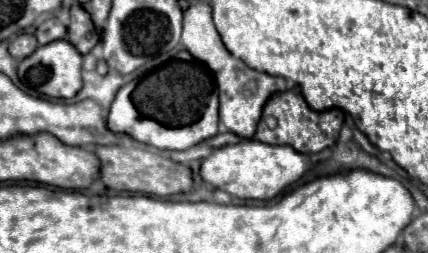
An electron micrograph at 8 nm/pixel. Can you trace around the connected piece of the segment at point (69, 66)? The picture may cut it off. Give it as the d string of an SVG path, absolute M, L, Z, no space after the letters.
M56 40L46 46L38 46L36 52L18 64L18 76L24 86L30 90L50 96L50 98L74 98L82 88L82 56L68 44L68 40Z

